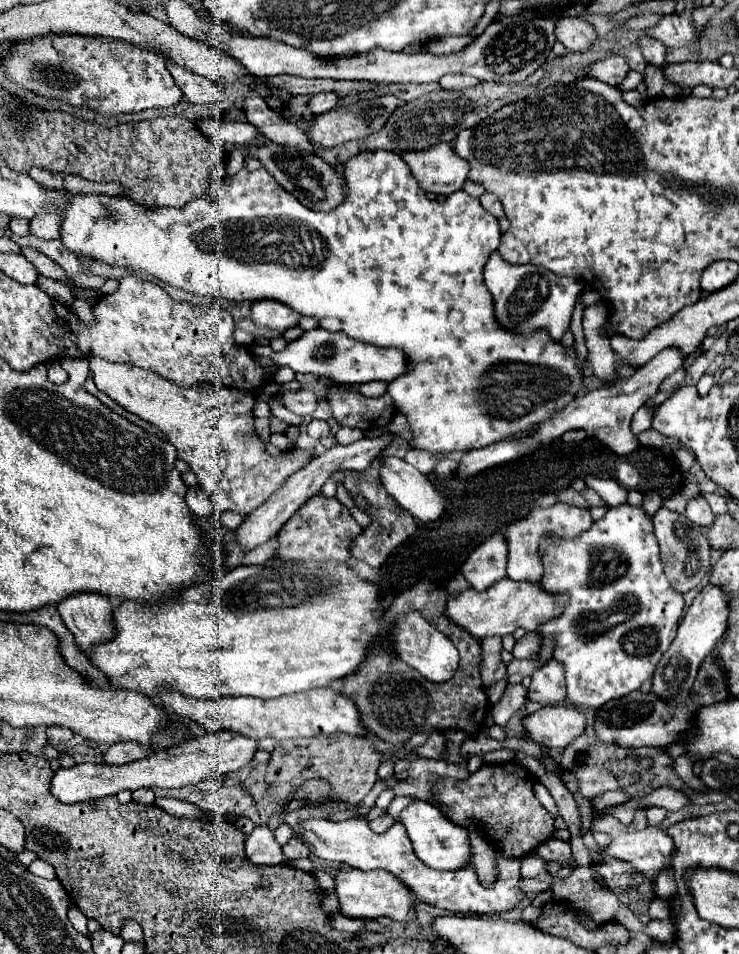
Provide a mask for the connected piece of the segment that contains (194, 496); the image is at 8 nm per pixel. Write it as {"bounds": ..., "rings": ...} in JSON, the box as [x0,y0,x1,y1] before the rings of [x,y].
{"bounds":[186,490,216,518],"rings":[[[190,490],[190,492],[186,494],[186,504],[188,504],[190,512],[192,512],[194,516],[198,516],[198,518],[210,516],[210,514],[216,512],[216,510],[214,510],[214,504],[212,504],[210,498],[208,498],[208,494],[204,494],[202,490]]]}

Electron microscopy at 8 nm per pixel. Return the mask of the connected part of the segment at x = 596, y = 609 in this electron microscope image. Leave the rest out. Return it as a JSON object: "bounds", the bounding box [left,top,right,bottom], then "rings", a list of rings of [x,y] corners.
{"bounds":[538,504,684,708],"rings":[[[620,504],[610,508],[604,518],[596,520],[580,536],[542,536],[540,542],[540,562],[544,566],[540,586],[550,596],[566,596],[568,602],[560,616],[538,626],[538,634],[556,642],[554,660],[564,666],[570,704],[576,708],[598,708],[638,690],[652,678],[660,656],[674,640],[684,610],[684,598],[670,586],[662,572],[650,514],[640,506]]]}

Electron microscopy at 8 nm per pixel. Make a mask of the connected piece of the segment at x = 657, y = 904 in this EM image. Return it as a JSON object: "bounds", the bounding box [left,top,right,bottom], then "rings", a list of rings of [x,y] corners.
{"bounds":[650,898,670,920],"rings":[[[656,898],[650,904],[650,918],[654,918],[654,920],[668,920],[668,914],[670,914],[670,906],[668,906],[666,900]]]}

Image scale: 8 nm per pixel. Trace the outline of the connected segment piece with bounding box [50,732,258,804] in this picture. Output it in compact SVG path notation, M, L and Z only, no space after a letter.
M206 732L200 738L188 740L188 744L172 746L156 752L150 758L136 760L122 766L112 764L78 764L74 768L60 768L52 778L52 794L64 804L86 802L110 794L118 794L122 790L138 790L138 788L184 788L198 786L206 778L226 776L242 766L248 766L254 752L256 742L246 740L244 736L236 736L234 732Z

